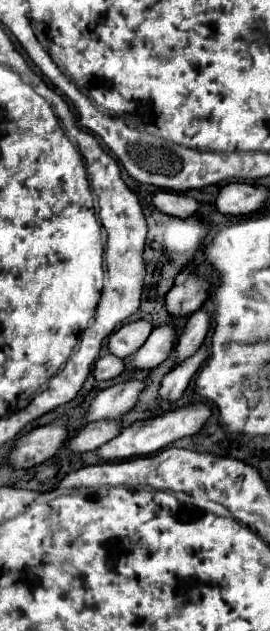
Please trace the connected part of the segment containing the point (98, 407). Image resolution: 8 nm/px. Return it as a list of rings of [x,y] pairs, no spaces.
[[[130,380],[130,382],[114,384],[114,386],[98,392],[98,396],[94,398],[94,402],[88,408],[86,420],[88,422],[102,420],[102,418],[114,420],[114,418],[124,416],[138,402],[138,396],[142,390],[144,390],[144,382]]]

